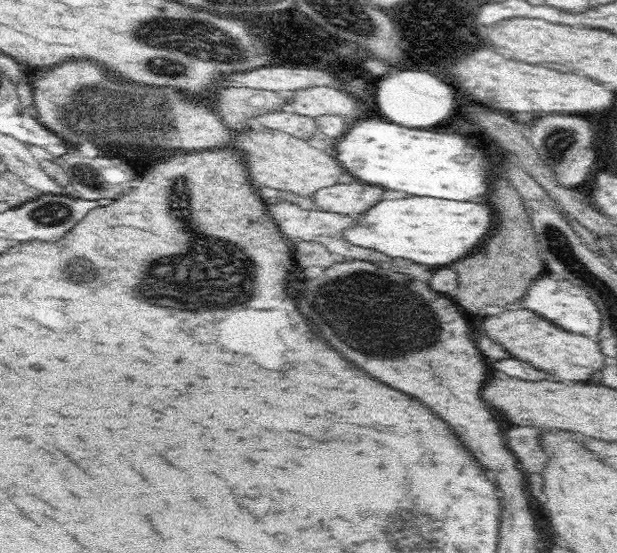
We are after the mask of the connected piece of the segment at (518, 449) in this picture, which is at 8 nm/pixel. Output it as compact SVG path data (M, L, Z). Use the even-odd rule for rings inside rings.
M515 426L507 429L503 433L503 441L505 447L513 453L521 471L523 473L535 473L537 465L541 465L544 455L537 453L537 439L539 428L532 428L529 426Z

